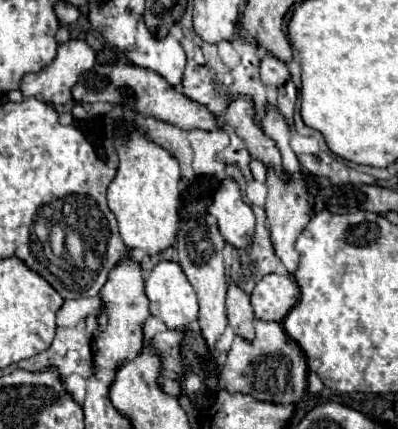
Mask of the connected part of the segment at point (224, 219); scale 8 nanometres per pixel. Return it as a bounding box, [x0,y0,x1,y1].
[210,179,254,249]

